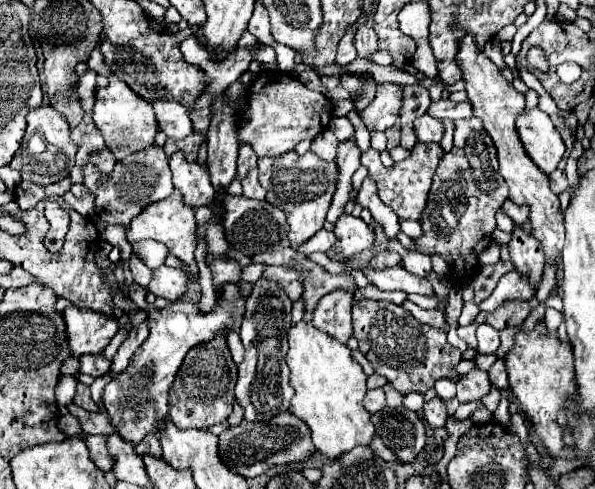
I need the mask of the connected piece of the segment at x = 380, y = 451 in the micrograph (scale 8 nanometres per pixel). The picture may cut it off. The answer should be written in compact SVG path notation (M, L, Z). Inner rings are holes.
M378 435L374 436L370 447L376 456L382 458L386 462L396 459L395 454L388 449L388 447L383 445L382 439Z

